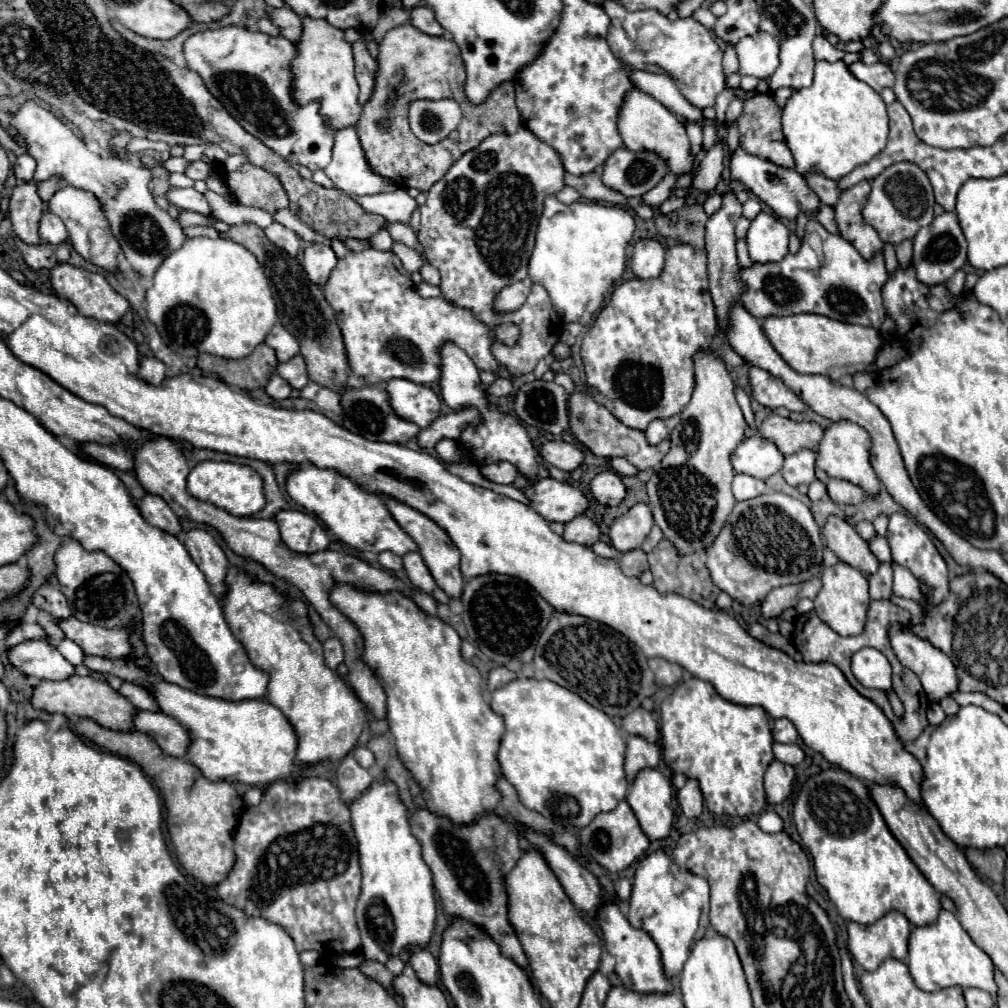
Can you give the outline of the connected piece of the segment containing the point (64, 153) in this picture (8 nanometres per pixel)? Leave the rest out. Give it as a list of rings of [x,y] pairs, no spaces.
[[[34,100],[24,102],[14,114],[8,114],[8,124],[16,130],[14,142],[36,160],[36,182],[56,176],[62,182],[86,190],[100,200],[100,208],[110,224],[112,234],[116,236],[130,266],[138,274],[154,276],[162,260],[186,242],[182,226],[154,202],[150,184],[146,182],[146,174],[152,174],[150,168],[132,164],[124,158],[104,158],[90,152],[82,138],[78,138],[60,118],[56,118],[50,110],[36,104]]]

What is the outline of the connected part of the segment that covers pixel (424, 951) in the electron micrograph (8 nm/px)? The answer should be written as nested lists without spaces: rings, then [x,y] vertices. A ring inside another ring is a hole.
[[[412,946],[410,950],[412,950],[412,960],[414,960],[414,970],[416,970],[416,976],[420,978],[420,982],[428,984],[428,986],[436,986],[438,964],[436,964],[434,956],[428,952],[428,948]]]

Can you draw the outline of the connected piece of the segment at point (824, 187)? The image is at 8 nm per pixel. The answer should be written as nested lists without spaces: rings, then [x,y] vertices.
[[[804,174],[804,178],[806,178],[808,188],[812,188],[824,204],[828,204],[828,206],[836,204],[840,190],[834,180],[828,180],[826,176],[820,176],[820,174]]]

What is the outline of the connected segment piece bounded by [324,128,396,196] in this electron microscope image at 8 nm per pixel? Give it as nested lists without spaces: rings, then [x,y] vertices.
[[[344,128],[334,134],[332,162],[326,166],[324,172],[338,190],[350,196],[366,196],[396,190],[392,180],[378,176],[370,170],[354,128]]]

